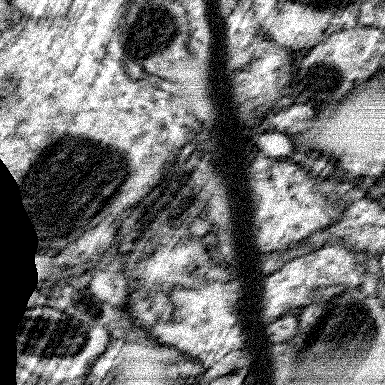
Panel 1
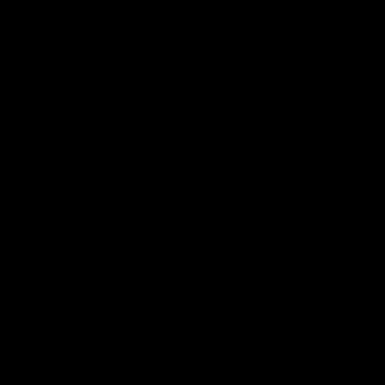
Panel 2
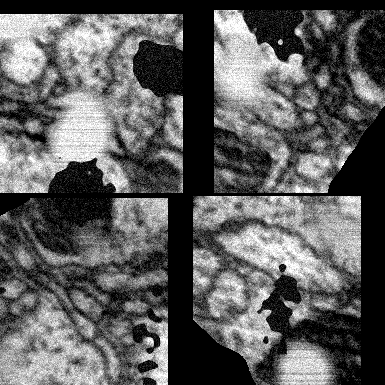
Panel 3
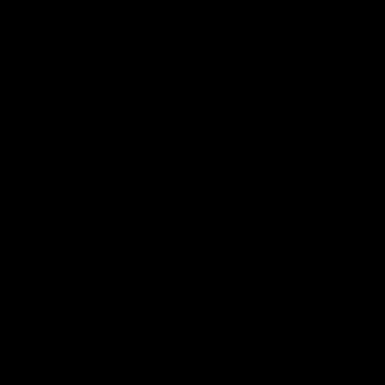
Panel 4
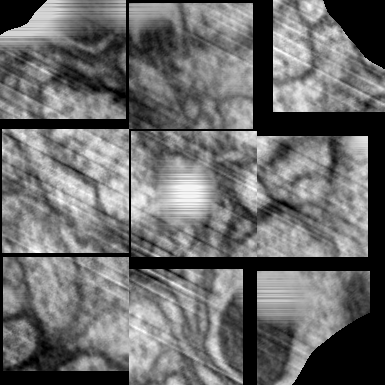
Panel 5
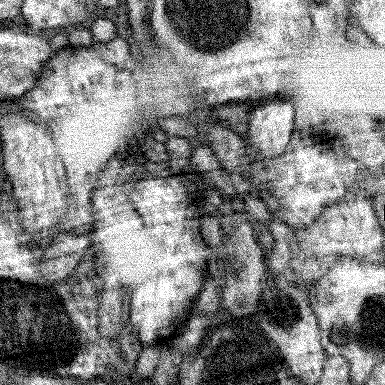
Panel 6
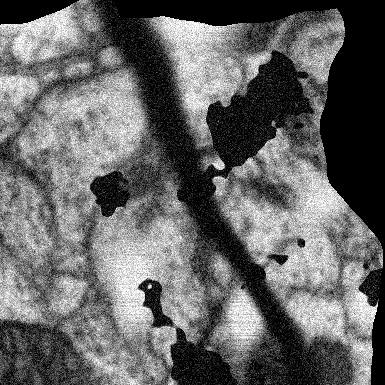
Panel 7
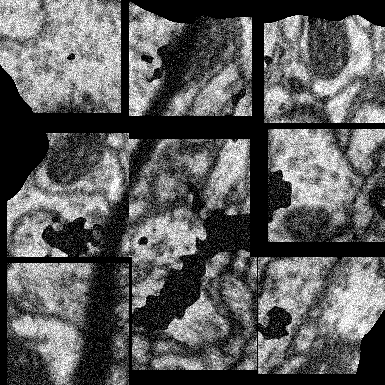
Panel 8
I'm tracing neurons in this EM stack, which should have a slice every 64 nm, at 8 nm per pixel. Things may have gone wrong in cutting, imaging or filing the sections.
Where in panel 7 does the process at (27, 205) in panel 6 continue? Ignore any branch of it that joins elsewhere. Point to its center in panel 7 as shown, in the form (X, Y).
(16, 206)

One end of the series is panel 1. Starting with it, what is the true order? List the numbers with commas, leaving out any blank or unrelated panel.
1, 8, 3, 5, 6, 7

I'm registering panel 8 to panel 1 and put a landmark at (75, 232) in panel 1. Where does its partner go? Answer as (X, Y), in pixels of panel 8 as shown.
(215, 64)

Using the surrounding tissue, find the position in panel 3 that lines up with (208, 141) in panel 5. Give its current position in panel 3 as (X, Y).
(59, 107)

